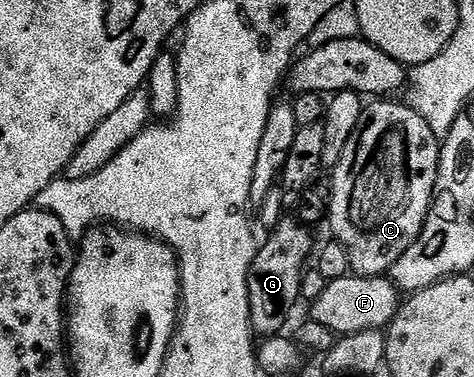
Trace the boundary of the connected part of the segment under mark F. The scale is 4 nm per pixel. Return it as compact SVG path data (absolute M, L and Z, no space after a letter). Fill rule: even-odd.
M350 273L341 279L331 280L326 285L326 289L322 289L322 297L311 300L310 307L312 307L312 312L310 312L310 318L318 321L318 325L326 325L326 329L330 329L337 337L343 337L354 333L362 333L363 331L379 331L387 328L401 306L401 292L391 278Z

